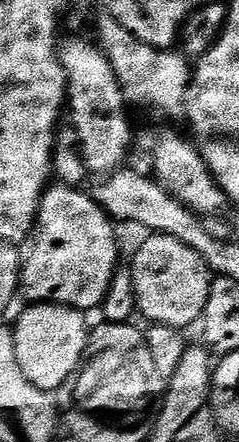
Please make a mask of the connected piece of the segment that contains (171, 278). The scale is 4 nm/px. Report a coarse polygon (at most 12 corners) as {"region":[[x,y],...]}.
{"region":[[146,236],[129,263],[148,324],[203,317],[212,272],[189,245]]}

